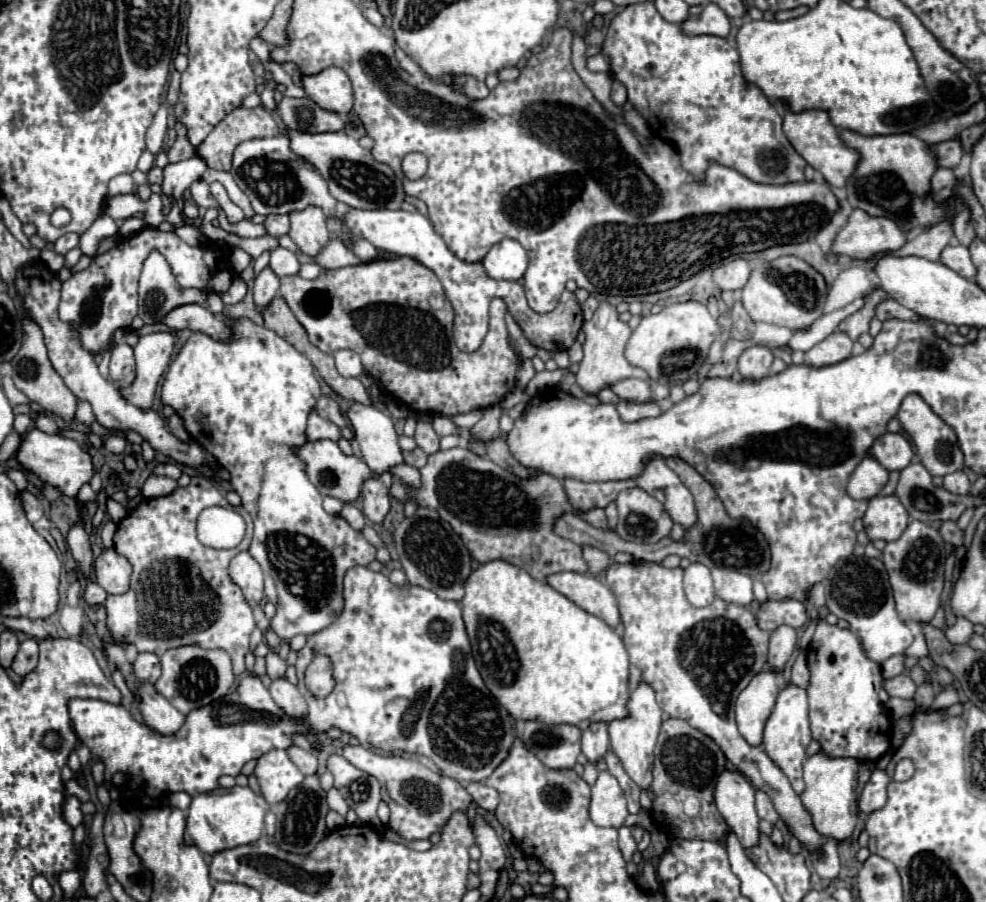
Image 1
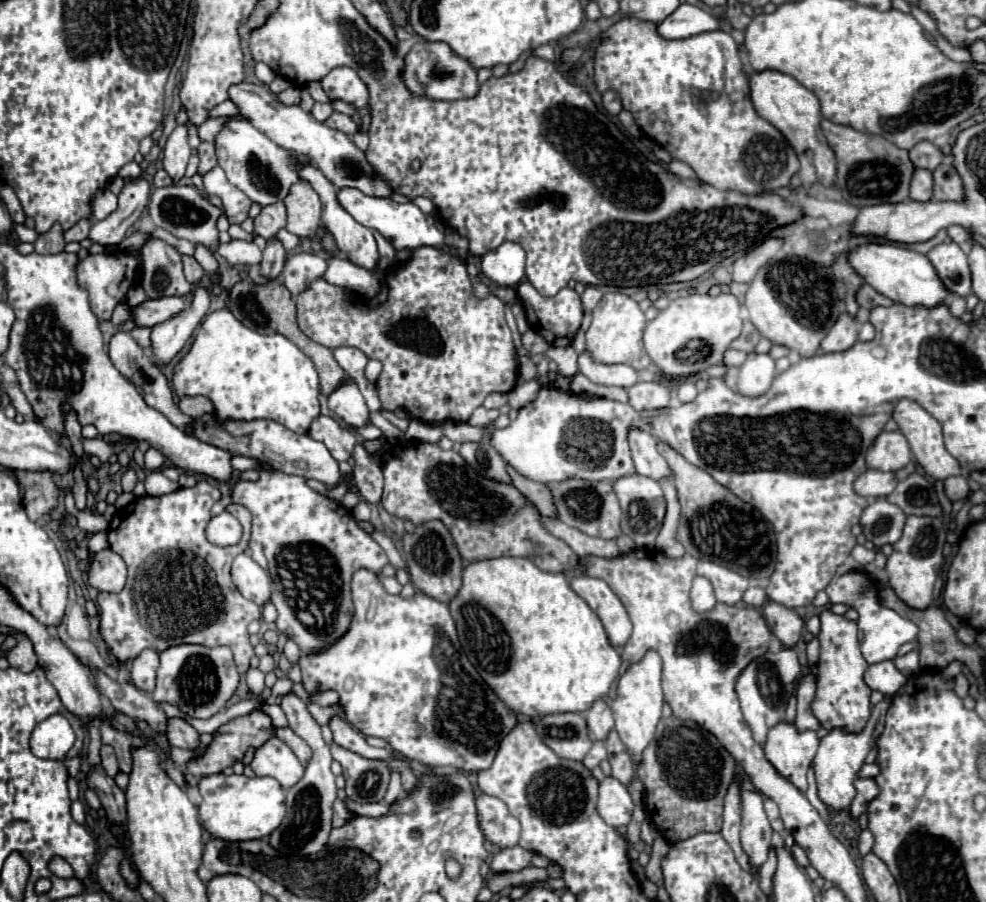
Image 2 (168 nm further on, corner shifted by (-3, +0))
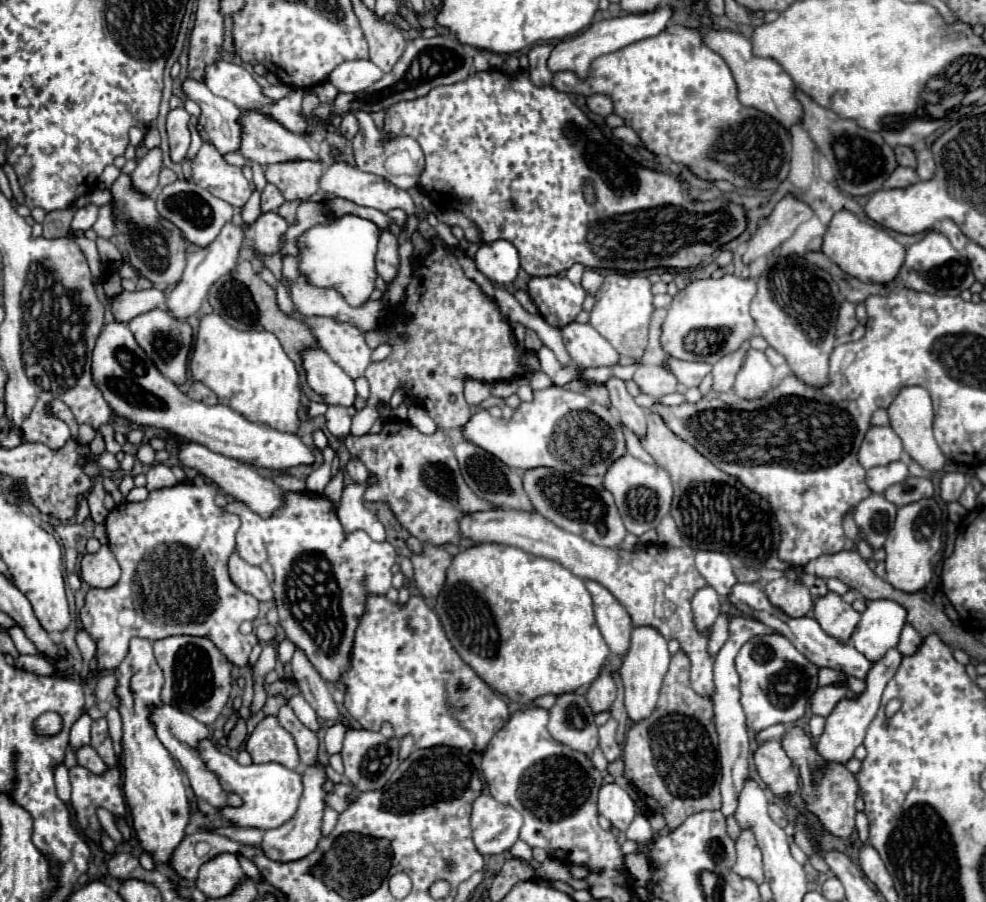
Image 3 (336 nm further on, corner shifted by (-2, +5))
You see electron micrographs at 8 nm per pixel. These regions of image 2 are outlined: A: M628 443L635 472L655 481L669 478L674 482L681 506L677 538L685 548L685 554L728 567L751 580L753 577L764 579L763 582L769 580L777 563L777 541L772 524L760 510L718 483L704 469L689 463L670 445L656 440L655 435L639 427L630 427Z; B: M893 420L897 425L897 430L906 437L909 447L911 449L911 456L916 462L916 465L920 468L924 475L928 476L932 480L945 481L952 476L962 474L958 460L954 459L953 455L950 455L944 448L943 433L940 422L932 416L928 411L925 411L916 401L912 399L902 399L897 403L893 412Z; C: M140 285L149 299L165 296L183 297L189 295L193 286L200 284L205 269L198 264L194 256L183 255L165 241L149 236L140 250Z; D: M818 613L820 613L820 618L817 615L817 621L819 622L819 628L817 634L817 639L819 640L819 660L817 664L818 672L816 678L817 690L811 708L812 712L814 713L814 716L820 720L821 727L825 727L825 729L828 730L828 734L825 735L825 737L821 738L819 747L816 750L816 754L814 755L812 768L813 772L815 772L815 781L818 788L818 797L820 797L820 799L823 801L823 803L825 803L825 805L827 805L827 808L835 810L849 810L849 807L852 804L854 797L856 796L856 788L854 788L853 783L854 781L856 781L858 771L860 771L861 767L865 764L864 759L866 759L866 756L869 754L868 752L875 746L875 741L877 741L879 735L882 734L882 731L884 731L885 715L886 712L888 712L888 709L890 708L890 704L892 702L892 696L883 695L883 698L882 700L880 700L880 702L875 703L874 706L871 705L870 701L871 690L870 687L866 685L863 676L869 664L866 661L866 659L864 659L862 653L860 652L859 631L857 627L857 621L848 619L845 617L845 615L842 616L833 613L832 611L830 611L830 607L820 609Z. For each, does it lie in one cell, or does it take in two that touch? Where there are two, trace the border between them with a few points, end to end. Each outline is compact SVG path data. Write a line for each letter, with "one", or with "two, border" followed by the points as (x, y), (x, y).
A: two, border (658, 441), (656, 448), (669, 469), (670, 478)
B: one
C: two, border (182, 256), (183, 275), (193, 285)
D: two, border (873, 706), (869, 717), (860, 730), (850, 731), (843, 727), (828, 730)

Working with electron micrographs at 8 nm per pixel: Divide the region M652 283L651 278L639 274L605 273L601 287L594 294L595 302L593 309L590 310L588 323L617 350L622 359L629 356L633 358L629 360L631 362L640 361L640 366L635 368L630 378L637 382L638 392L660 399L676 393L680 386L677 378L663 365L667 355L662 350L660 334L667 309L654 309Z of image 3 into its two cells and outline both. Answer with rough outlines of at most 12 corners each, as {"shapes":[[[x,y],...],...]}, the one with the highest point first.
{"shapes":[[[607,272],[588,323],[640,361],[654,313],[651,278]],[[654,309],[647,349],[630,376],[638,392],[657,399],[676,393],[663,365],[660,334],[667,309]]]}

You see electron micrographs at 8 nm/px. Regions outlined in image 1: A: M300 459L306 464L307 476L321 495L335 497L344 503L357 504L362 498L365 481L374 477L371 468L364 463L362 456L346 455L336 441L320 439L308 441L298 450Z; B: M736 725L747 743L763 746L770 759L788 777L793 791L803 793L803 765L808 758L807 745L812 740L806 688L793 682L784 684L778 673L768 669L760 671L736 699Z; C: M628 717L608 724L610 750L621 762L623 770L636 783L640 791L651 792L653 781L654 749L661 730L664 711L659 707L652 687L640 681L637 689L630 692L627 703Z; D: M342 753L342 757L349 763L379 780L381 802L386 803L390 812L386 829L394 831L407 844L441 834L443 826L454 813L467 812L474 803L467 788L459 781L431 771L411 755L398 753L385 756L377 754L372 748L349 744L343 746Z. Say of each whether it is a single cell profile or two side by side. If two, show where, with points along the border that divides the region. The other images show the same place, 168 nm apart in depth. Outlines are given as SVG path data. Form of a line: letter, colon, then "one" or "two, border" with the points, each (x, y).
A: one
B: two, border (781, 681), (777, 689), (776, 699), (763, 728), (762, 745)
C: one
D: one

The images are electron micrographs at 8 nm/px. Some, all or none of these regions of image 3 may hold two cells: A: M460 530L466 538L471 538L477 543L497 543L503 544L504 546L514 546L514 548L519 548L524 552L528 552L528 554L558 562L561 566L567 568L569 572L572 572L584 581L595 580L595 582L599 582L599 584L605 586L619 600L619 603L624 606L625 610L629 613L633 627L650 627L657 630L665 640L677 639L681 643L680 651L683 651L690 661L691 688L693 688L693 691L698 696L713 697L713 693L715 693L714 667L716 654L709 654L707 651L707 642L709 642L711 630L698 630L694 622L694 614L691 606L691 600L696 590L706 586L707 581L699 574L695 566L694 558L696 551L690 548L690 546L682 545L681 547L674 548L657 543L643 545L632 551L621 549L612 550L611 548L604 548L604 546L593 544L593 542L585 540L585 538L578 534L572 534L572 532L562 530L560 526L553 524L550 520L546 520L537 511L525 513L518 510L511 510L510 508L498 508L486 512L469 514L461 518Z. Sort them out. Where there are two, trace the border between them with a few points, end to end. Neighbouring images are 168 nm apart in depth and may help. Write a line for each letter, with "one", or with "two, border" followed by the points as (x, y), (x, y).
A: one

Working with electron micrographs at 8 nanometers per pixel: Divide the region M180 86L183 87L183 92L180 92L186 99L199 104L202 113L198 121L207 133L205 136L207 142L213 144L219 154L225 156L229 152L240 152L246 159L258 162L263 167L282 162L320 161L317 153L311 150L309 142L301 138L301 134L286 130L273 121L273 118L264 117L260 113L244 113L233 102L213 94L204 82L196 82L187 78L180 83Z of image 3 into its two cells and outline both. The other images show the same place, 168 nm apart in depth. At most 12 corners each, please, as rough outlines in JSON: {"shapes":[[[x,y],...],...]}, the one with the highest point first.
{"shapes":[[[187,78],[181,94],[201,108],[207,142],[223,156],[240,152],[244,111]],[[244,113],[240,153],[266,167],[319,162],[309,142],[260,113]]]}

